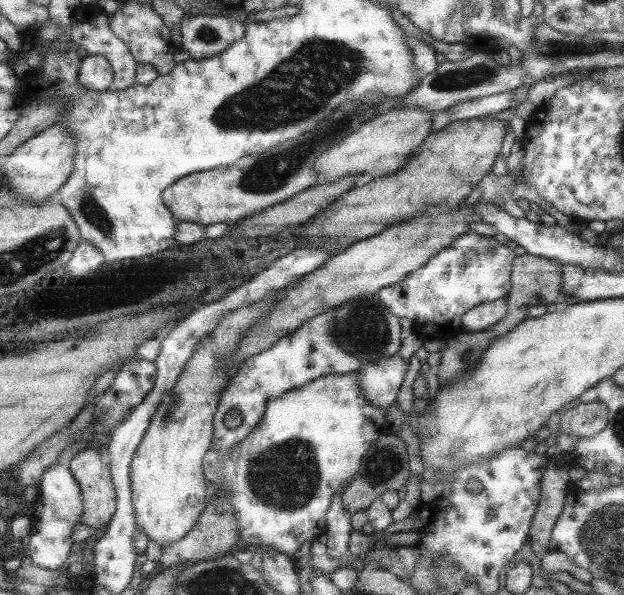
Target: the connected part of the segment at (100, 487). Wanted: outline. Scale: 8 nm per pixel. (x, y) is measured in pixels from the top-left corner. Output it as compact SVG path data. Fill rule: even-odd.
M93 447L79 449L71 462L71 469L74 470L75 476L81 483L85 498L85 512L83 512L81 522L91 527L93 531L109 526L118 510L118 488L115 486L111 463L109 459L103 458L103 450L104 448L97 450Z

